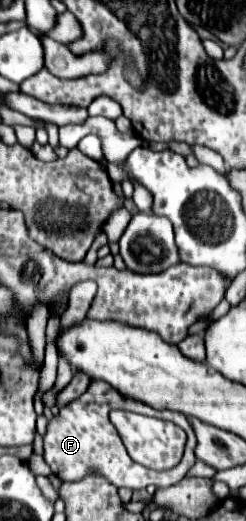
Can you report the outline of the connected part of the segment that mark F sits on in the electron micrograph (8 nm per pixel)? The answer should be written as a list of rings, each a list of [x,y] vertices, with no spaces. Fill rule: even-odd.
[[[92,379],[88,389],[78,399],[74,399],[68,407],[60,409],[60,415],[48,423],[48,431],[44,437],[44,459],[50,465],[52,473],[56,477],[60,477],[62,481],[80,481],[82,477],[96,473],[96,475],[104,477],[106,481],[110,481],[114,487],[146,489],[148,485],[170,487],[170,485],[178,483],[196,461],[194,447],[196,447],[196,437],[194,437],[194,431],[192,431],[186,415],[174,413],[170,409],[150,409],[150,405],[142,405],[142,403],[134,401],[132,397],[122,397],[122,393],[118,393],[118,389],[114,389],[112,385],[106,385],[106,381],[94,381]],[[114,409],[132,411],[132,413],[140,413],[140,415],[158,417],[164,421],[178,423],[178,427],[182,427],[188,435],[182,461],[174,469],[168,469],[168,471],[152,471],[148,467],[134,463],[130,459],[118,431],[114,429],[114,425],[108,417],[110,411],[114,411]]]

